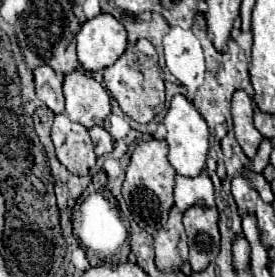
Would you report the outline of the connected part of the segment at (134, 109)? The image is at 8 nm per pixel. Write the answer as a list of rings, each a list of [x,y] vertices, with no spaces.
[[[145,38],[137,40],[135,44],[129,44],[127,50],[123,52],[123,56],[115,64],[111,64],[103,70],[103,80],[105,80],[105,86],[111,92],[111,96],[119,102],[121,110],[135,122],[147,124],[155,118],[157,112],[161,112],[161,108],[165,108],[163,70],[157,64],[157,52],[155,52],[153,44]]]

